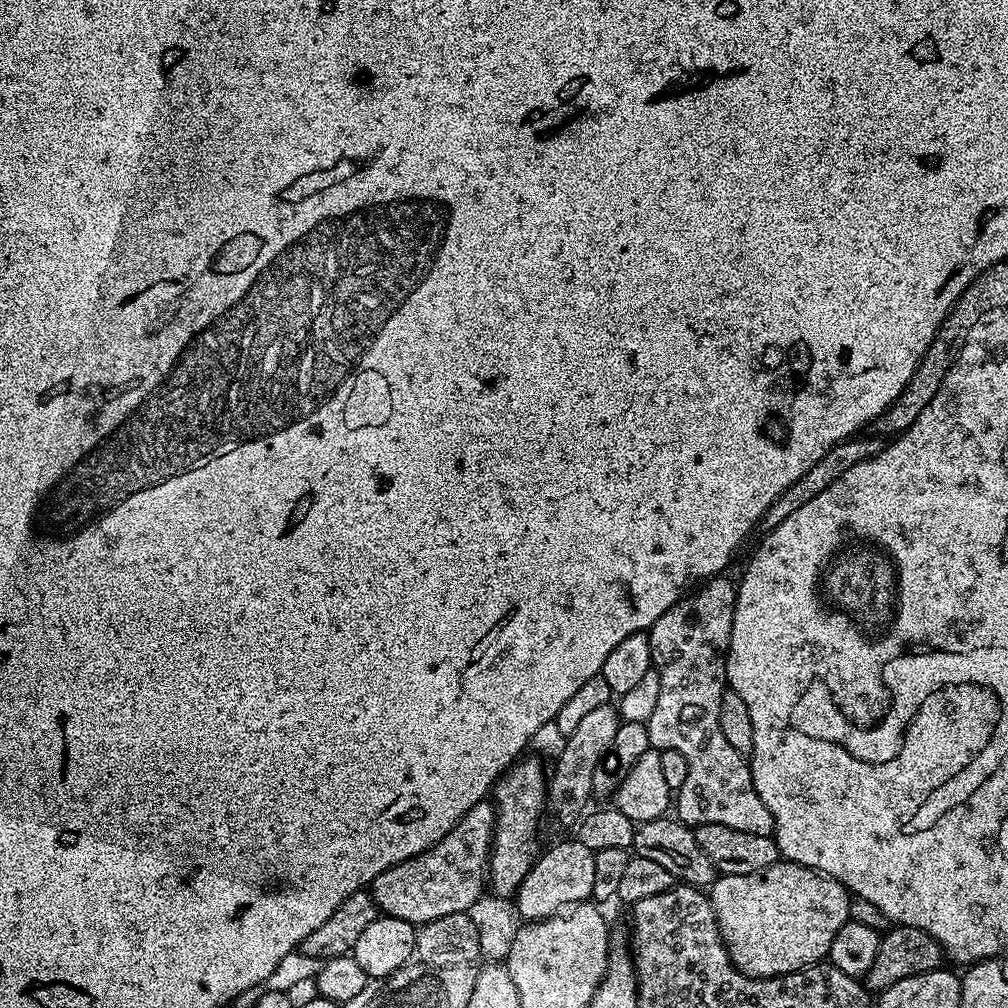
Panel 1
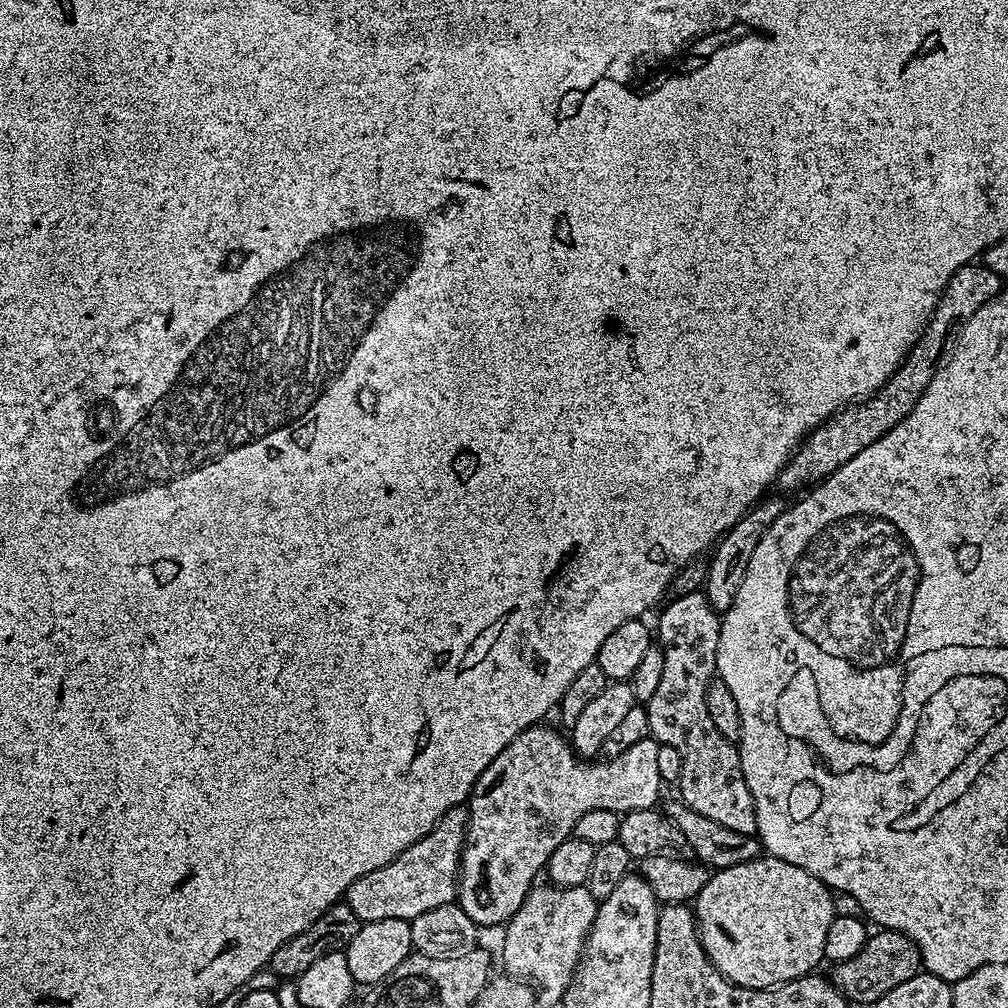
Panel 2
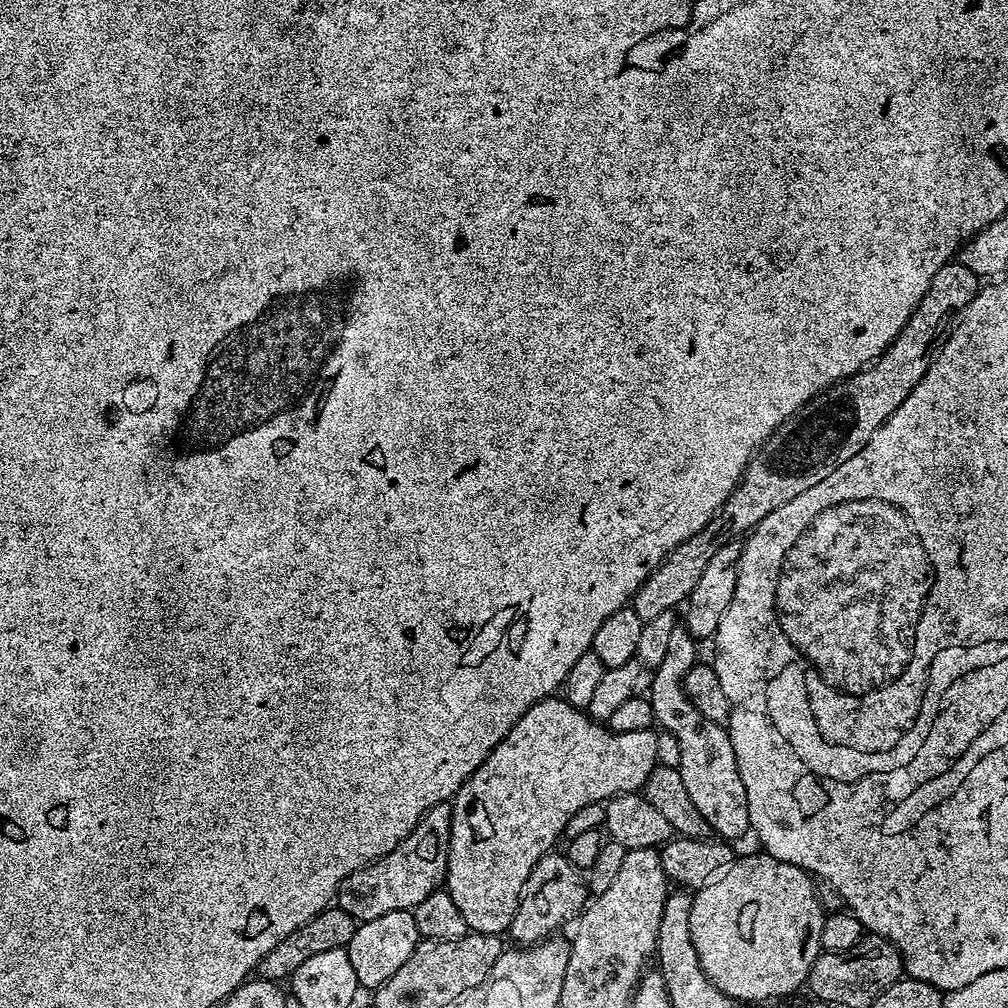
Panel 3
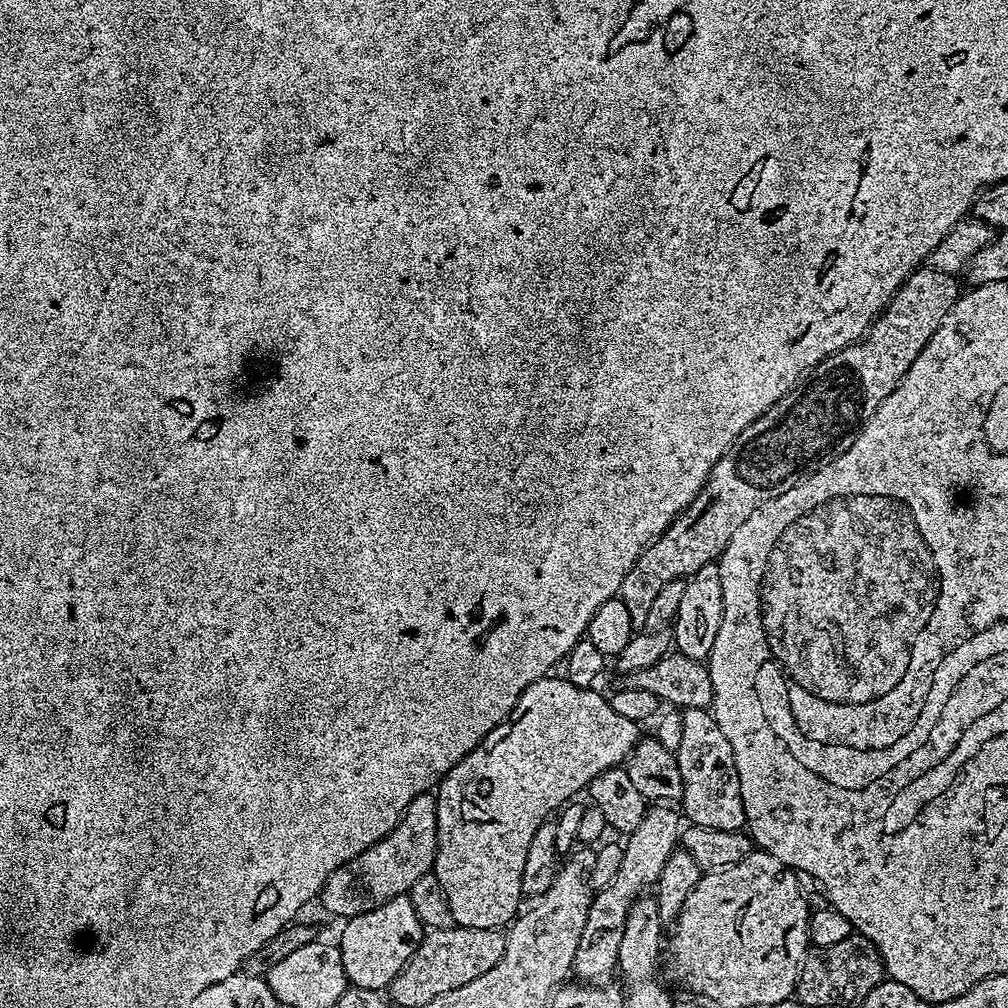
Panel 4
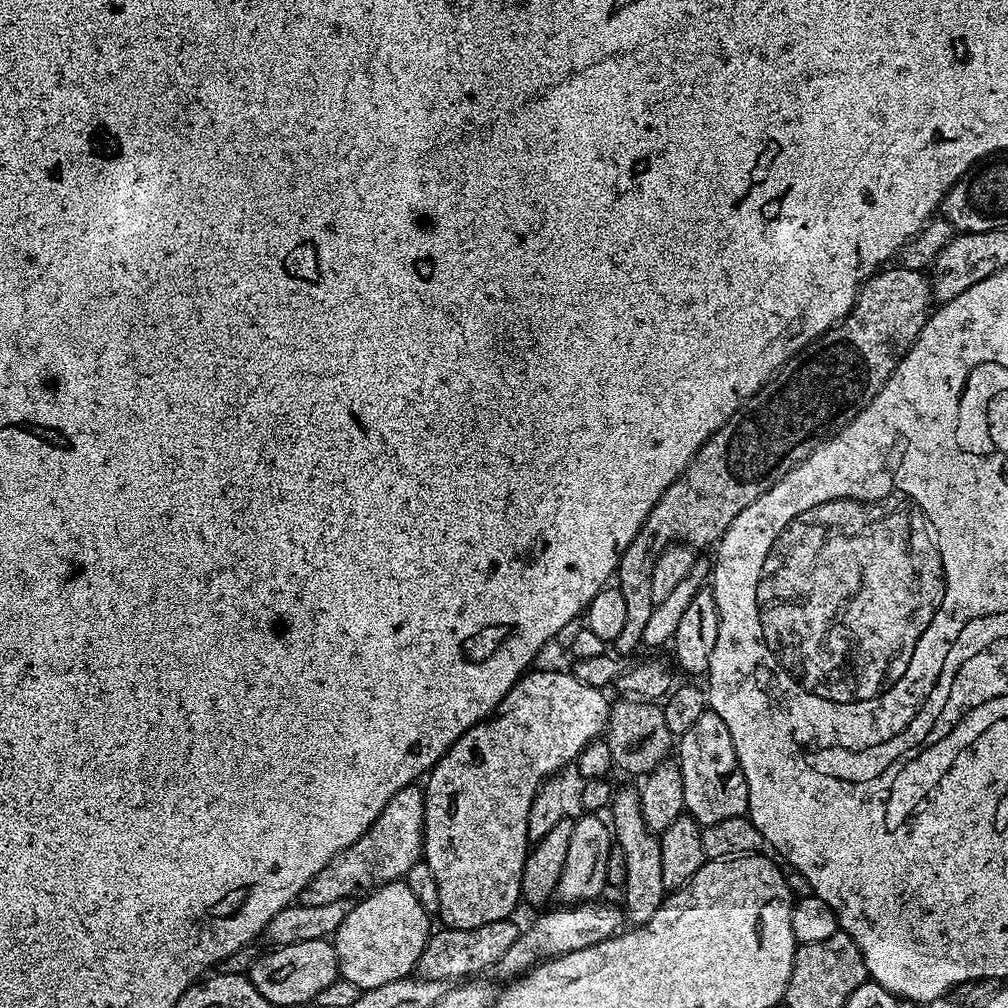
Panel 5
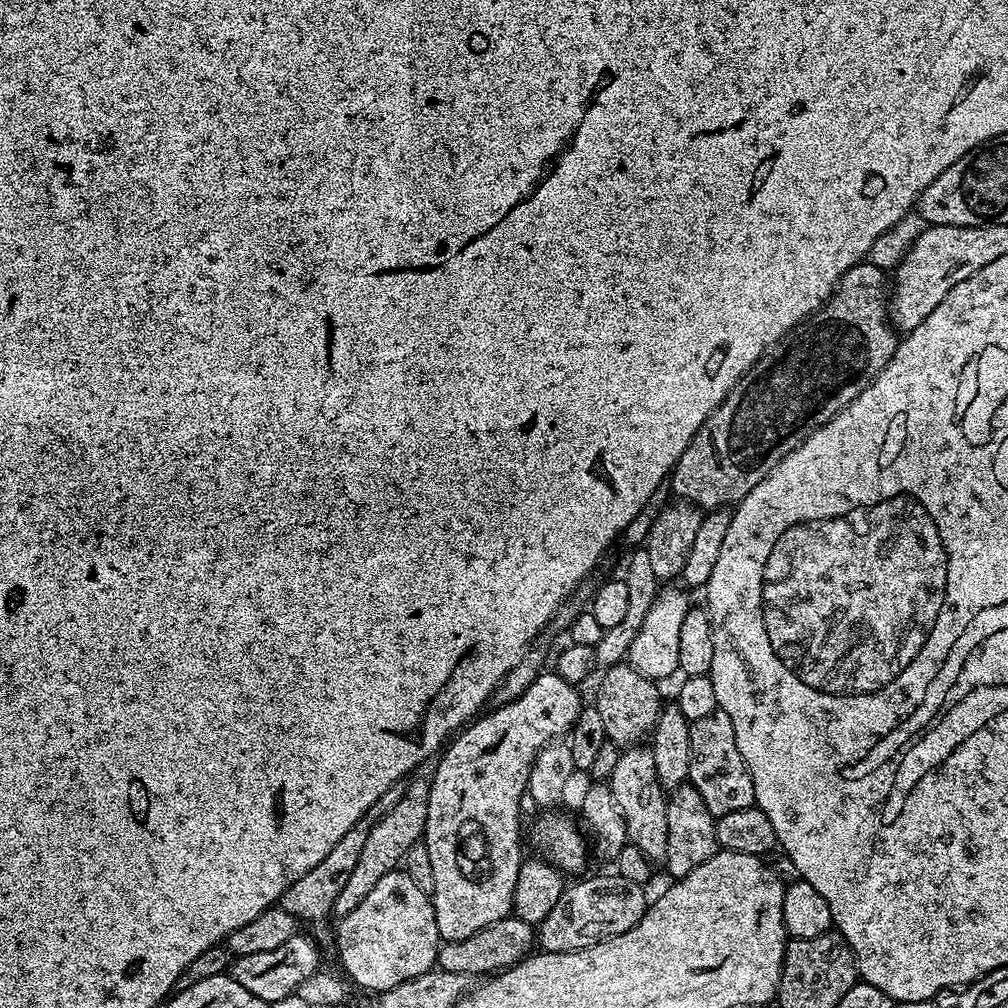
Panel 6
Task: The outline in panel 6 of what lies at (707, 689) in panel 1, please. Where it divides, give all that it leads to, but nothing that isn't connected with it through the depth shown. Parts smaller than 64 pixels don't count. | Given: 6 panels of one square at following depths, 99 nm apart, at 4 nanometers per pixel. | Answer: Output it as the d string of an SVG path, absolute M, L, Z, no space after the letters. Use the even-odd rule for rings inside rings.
M717 710L714 714L706 714L706 718L691 721L688 780L698 790L706 810L710 810L713 818L755 805L754 782L742 754L738 754L738 746L734 742L734 725L724 712Z

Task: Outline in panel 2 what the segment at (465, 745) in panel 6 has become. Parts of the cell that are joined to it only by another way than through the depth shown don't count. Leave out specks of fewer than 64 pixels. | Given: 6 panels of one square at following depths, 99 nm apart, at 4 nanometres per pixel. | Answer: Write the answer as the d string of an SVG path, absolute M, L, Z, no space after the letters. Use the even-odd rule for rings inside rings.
M533 726L522 730L482 770L472 795L466 801L468 810L468 839L460 853L458 873L458 903L477 926L484 924L507 925L508 919L516 913L526 894L537 883L536 875L545 871L548 860L562 846L562 842L573 835L578 818L589 810L610 810L617 814L637 812L657 807L662 781L658 774L658 750L655 740L639 740L634 746L617 752L612 760L588 759L576 755L567 735L559 736L552 728Z

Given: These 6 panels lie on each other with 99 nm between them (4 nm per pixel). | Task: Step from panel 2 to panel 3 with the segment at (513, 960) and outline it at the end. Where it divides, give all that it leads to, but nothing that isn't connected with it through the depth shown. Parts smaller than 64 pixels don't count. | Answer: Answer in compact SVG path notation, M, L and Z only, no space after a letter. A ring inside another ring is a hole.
M553 850L538 858L518 902L518 910L512 919L510 936L520 946L536 944L539 940L549 939L564 923L575 921L583 912L590 893L581 869L577 868L563 851Z

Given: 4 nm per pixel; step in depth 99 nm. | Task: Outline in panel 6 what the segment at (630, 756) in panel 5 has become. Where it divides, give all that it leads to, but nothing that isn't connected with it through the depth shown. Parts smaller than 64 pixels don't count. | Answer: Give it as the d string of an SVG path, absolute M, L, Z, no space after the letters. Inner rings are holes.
M621 662L612 668L603 669L604 677L596 688L594 706L606 729L608 740L614 742L617 748L623 750L647 741L652 735L654 726L660 717L662 701L657 681L647 680L631 664Z

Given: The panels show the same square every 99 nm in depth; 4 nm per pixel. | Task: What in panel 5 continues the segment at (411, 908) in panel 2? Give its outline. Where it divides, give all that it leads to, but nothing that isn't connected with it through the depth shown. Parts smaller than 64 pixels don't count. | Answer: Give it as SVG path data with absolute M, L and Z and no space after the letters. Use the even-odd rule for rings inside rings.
M419 783L402 786L386 802L382 814L346 850L334 854L314 878L302 890L299 903L310 906L326 906L326 902L352 898L359 888L368 890L373 885L382 885L394 880L404 880L410 866L421 863L424 851L424 789Z

